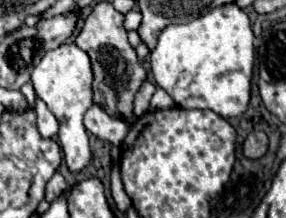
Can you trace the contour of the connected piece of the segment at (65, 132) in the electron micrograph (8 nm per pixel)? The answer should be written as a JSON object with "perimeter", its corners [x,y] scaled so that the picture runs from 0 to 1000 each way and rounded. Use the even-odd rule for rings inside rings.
{"perimeter":[[[224,197],[189,234],[168,234],[154,271],[119,307],[105,381],[126,408],[126,436],[168,482],[168,500],[189,518],[189,537],[210,564],[203,601],[203,647],[224,693],[224,739],[245,775],[252,803],[287,794],[322,711],[308,674],[308,610],[287,573],[287,537],[322,482],[322,307],[315,307],[315,261],[301,234],[266,216],[259,197]]]}

